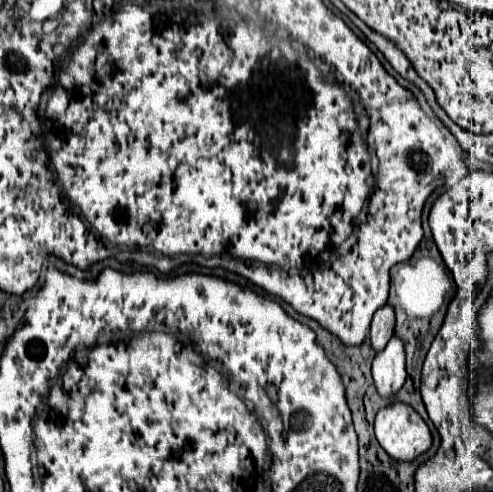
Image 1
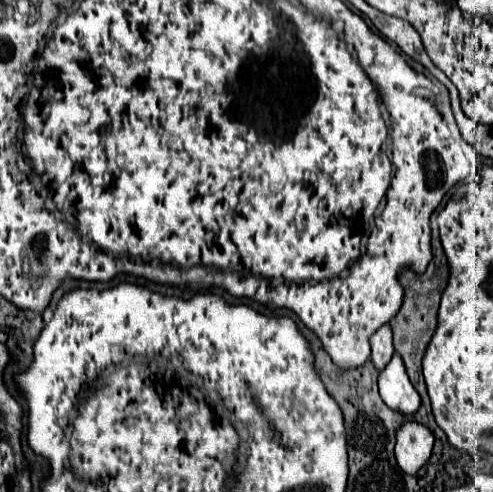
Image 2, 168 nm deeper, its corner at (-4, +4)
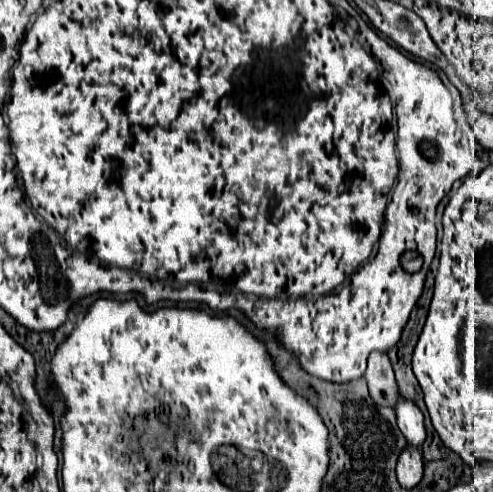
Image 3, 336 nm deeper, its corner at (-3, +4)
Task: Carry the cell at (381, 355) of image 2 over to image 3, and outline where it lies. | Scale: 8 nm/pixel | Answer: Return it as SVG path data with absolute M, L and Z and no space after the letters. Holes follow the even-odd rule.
M375 351L371 353L367 361L367 371L365 371L367 387L371 393L371 399L381 405L381 407L395 407L397 401L397 383L393 375L393 367L387 355Z

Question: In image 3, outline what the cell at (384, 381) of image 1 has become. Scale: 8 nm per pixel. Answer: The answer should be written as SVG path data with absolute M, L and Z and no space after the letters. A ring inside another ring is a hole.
M399 397L395 411L397 411L397 425L399 425L401 433L405 435L407 443L413 445L413 447L421 447L425 443L427 433L425 433L423 415L417 409L417 405Z

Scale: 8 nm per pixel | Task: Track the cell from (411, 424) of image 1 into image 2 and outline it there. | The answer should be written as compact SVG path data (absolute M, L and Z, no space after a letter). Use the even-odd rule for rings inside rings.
M414 419L400 425L400 429L396 429L396 447L394 447L400 469L410 475L416 473L430 459L432 445L434 435L426 425Z

